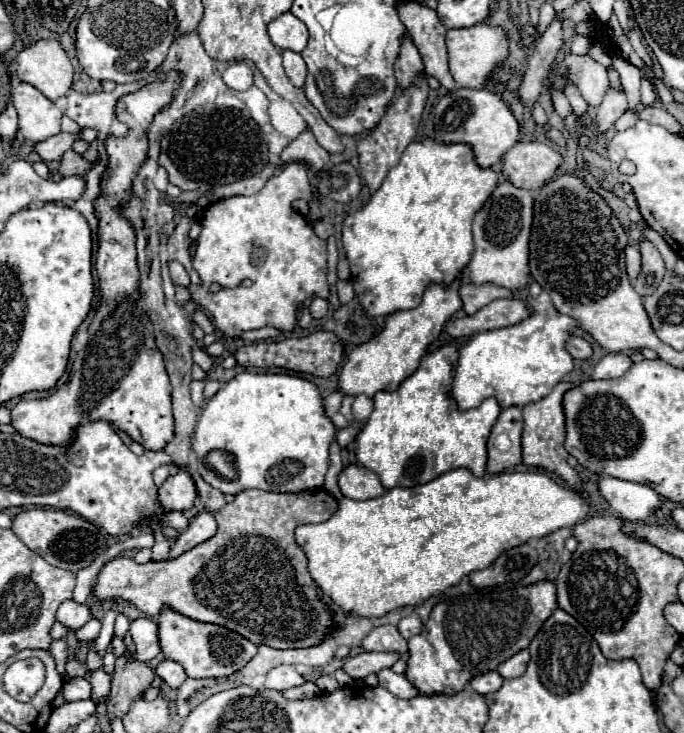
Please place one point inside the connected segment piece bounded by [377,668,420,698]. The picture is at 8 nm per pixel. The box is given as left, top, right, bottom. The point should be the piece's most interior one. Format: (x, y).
(400, 685)

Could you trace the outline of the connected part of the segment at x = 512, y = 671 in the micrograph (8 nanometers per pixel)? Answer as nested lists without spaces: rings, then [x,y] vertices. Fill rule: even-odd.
[[[520,650],[514,656],[510,656],[508,660],[504,660],[498,666],[498,674],[502,678],[514,678],[514,676],[522,676],[522,672],[526,672],[526,664],[530,662],[530,654],[528,650]]]

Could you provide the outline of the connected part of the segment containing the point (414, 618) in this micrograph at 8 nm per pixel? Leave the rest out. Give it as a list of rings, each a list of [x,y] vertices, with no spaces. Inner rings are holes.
[[[410,612],[408,616],[404,616],[400,622],[398,622],[398,630],[400,634],[408,640],[412,638],[414,634],[420,634],[423,629],[423,623],[416,612]]]

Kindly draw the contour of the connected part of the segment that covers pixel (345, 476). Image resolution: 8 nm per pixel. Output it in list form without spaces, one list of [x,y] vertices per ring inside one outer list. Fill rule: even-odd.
[[[364,466],[344,468],[338,478],[338,484],[340,484],[342,494],[352,500],[370,500],[370,498],[378,498],[386,492],[378,474]]]

